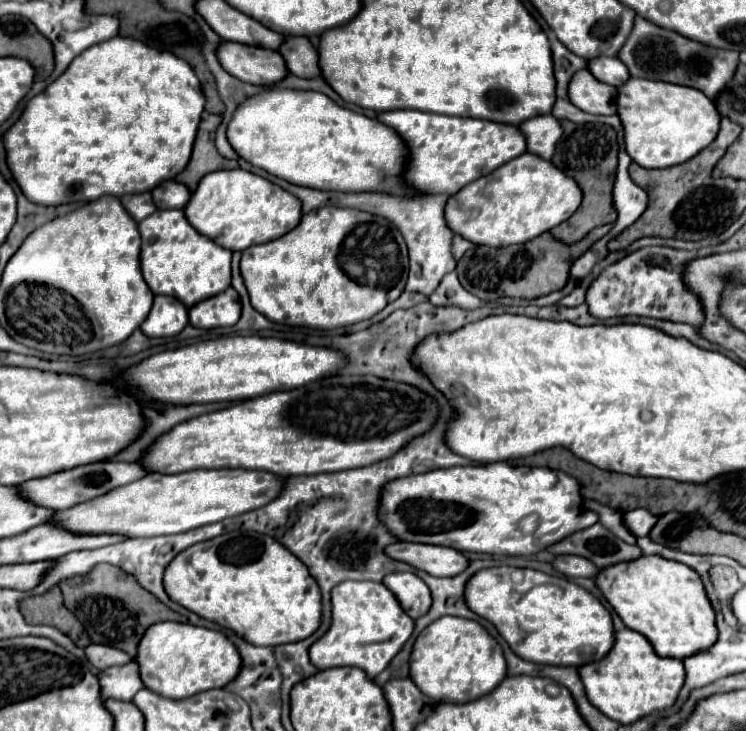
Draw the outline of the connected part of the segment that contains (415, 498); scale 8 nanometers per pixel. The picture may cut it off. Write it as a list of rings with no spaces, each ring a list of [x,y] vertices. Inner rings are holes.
[[[490,463],[436,469],[424,475],[410,475],[404,479],[388,481],[382,487],[378,519],[384,521],[388,531],[400,541],[444,545],[458,551],[488,555],[534,555],[560,541],[562,537],[568,537],[568,533],[594,525],[598,521],[598,513],[586,511],[582,507],[580,485],[576,485],[576,479],[568,477],[564,471],[552,471],[548,467],[512,467],[508,463]],[[530,513],[536,513],[540,523],[534,533],[524,535],[518,531],[518,523],[524,519],[524,515]]]

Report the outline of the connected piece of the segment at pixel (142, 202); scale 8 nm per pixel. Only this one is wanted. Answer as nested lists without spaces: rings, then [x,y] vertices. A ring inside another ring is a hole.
[[[150,193],[124,195],[124,197],[120,197],[120,203],[124,205],[124,209],[130,213],[130,217],[136,223],[140,223],[144,217],[148,217],[148,215],[152,215],[156,211],[156,205],[154,205]]]

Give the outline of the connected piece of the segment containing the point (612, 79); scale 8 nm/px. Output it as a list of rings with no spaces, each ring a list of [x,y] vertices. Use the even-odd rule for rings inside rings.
[[[594,57],[588,59],[588,71],[602,83],[608,83],[612,87],[624,85],[624,81],[630,79],[630,73],[626,65],[618,57]]]

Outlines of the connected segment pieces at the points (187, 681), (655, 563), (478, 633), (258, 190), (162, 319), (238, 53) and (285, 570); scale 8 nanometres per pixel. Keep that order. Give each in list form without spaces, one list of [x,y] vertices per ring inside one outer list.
[[[190,623],[150,625],[138,643],[136,663],[144,687],[168,699],[186,699],[208,689],[224,687],[240,671],[240,657],[236,657],[236,649],[232,649],[224,633]]]
[[[642,555],[634,561],[624,561],[618,565],[610,565],[600,569],[594,577],[596,587],[602,591],[606,601],[620,615],[624,625],[632,631],[642,633],[654,647],[660,657],[688,657],[698,653],[700,649],[708,649],[712,641],[716,641],[716,625],[714,625],[714,609],[704,593],[704,585],[694,569],[684,563],[664,559],[660,555]]]
[[[442,617],[430,623],[414,641],[410,653],[410,679],[434,701],[464,703],[490,693],[506,677],[506,661],[496,639],[480,623],[460,617]]]
[[[232,169],[208,173],[184,207],[184,215],[198,233],[204,233],[208,239],[216,241],[216,245],[224,245],[224,249],[230,251],[242,251],[292,231],[302,219],[302,205],[294,195],[268,179],[244,169]]]
[[[156,295],[152,311],[140,325],[148,337],[172,337],[188,325],[188,309],[174,297]]]
[[[220,41],[216,57],[224,71],[252,85],[274,85],[288,75],[282,55],[272,49]]]
[[[230,531],[180,551],[164,571],[164,591],[174,603],[186,607],[202,619],[232,629],[236,635],[240,635],[252,645],[274,647],[300,641],[312,635],[320,625],[322,605],[316,581],[312,581],[306,565],[296,555],[292,555],[274,537],[264,533]]]

